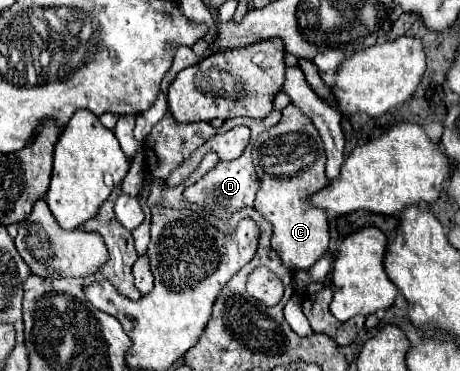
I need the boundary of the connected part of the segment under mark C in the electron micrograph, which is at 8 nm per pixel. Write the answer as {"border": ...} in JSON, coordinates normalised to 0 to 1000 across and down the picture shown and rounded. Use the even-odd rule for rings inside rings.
{"border":[[[626,280],[613,296],[613,323],[587,350],[570,356],[552,383],[552,453],[565,480],[565,512],[557,523],[552,561],[591,598],[596,609],[591,668],[613,695],[613,712],[630,728],[670,728],[683,706],[691,706],[713,679],[717,631],[713,631],[709,571],[665,550],[665,534],[700,512],[713,491],[704,442],[709,442],[709,415],[704,415],[700,377],[687,345],[678,340],[678,329],[639,280]],[[657,420],[665,420],[665,453],[639,469],[604,464],[600,442],[626,442]]]}

